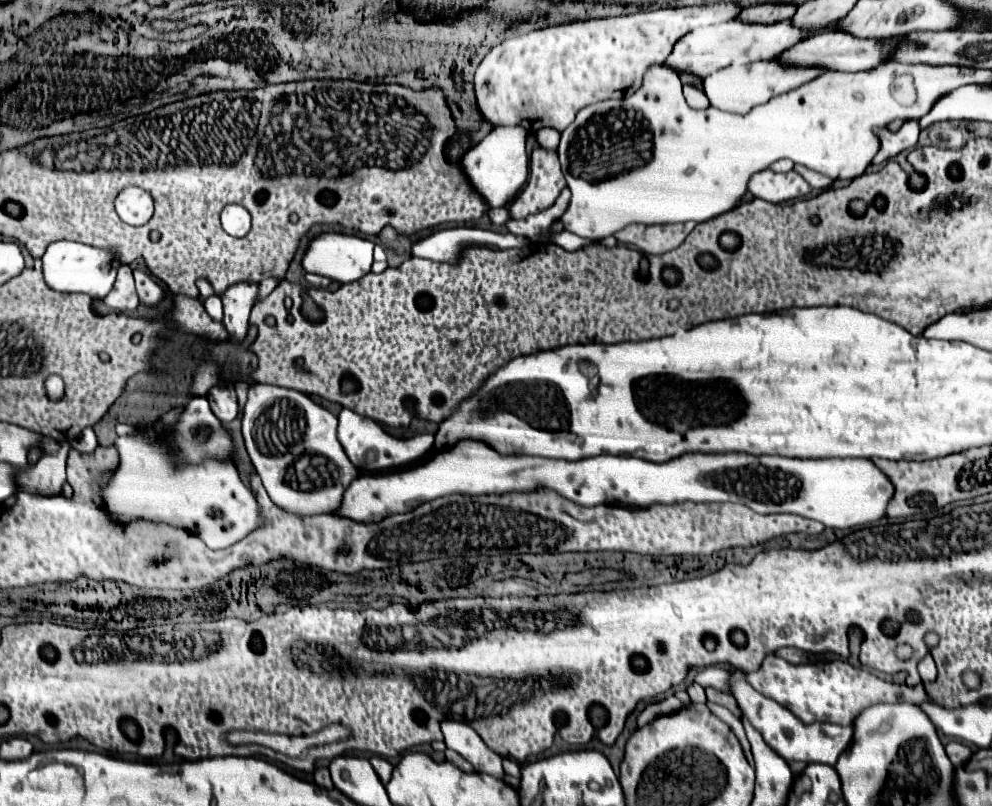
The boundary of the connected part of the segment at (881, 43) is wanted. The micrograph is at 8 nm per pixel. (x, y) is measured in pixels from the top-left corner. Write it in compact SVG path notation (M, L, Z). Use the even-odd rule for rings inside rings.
M835 31L835 33L823 33L823 35L809 37L805 41L799 41L797 45L793 45L781 55L781 61L791 65L819 65L831 71L861 71L861 69L877 67L881 61L885 61L885 57L889 57L889 53L893 53L893 49L897 49L899 43L901 43L901 37L861 39L843 31Z

